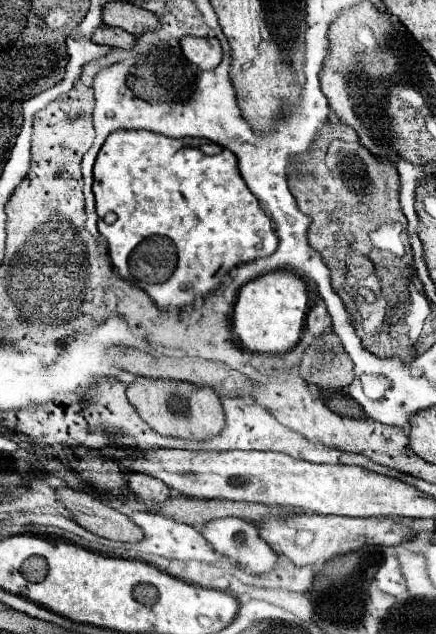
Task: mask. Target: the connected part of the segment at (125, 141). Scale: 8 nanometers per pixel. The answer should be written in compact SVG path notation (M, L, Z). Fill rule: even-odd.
M115 131L107 137L97 155L93 169L93 195L99 217L97 229L107 241L109 257L117 273L139 289L145 289L149 281L155 281L155 265L169 267L169 273L173 273L175 257L181 255L181 263L193 263L193 287L197 287L197 297L207 297L223 283L223 277L233 267L269 257L277 249L273 223L245 187L245 181L237 171L235 155L231 155L229 149L207 155L201 149L207 143L207 139L197 137L169 139L151 131ZM109 211L117 215L113 225L103 221Z

